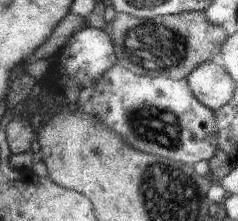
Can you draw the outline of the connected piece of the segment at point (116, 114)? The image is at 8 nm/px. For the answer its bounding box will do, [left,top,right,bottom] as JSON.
[88,64,216,164]

